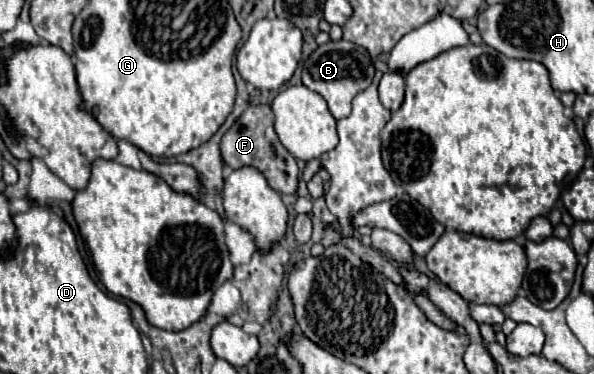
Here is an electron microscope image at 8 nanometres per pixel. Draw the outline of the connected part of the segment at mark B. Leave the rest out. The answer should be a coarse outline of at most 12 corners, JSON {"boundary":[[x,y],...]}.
{"boundary":[[346,40],[318,46],[302,62],[302,84],[336,120],[352,112],[374,64]]}

